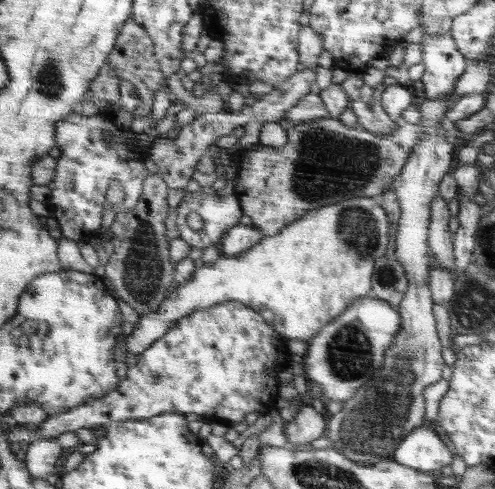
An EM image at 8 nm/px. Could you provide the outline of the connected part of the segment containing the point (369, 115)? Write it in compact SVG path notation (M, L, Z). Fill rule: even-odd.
M383 84L378 85L374 90L372 101L364 102L360 98L350 103L350 108L358 120L358 128L380 136L388 136L398 129L400 125L394 123L381 107L380 94L385 88Z

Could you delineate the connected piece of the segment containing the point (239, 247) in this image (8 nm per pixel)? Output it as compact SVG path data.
M253 225L233 226L228 234L224 235L221 242L221 256L224 258L236 258L238 255L251 249L263 239L263 231Z

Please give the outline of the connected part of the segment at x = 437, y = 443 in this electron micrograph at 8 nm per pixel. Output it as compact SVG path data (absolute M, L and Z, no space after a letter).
M431 426L420 427L407 434L396 449L395 456L395 462L424 473L440 471L445 466L455 466L457 463L456 457Z

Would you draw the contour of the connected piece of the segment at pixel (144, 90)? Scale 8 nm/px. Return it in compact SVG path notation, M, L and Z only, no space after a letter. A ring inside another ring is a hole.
M132 18L127 20L126 25L119 34L115 50L108 54L106 64L115 70L120 81L124 80L124 82L132 83L140 100L142 100L141 104L153 106L155 92L158 89L166 89L168 91L166 78L163 78L160 65L156 61L156 57L154 57L154 41L148 37L144 27L136 24Z

